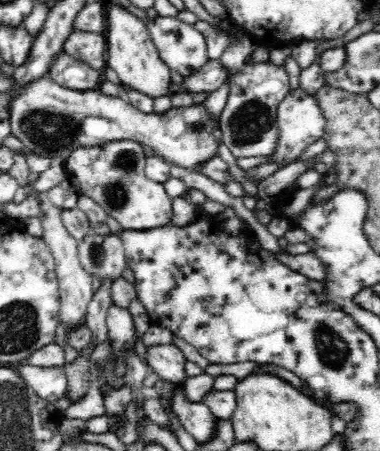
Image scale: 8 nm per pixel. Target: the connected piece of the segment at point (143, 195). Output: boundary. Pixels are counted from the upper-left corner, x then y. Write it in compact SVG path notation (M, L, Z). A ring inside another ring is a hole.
M134 140L108 141L101 145L75 148L65 159L67 180L76 189L78 194L83 194L97 202L112 218L115 218L124 230L152 230L170 224L172 220L172 200L166 193L163 183L150 180L145 174L146 153L142 145Z

